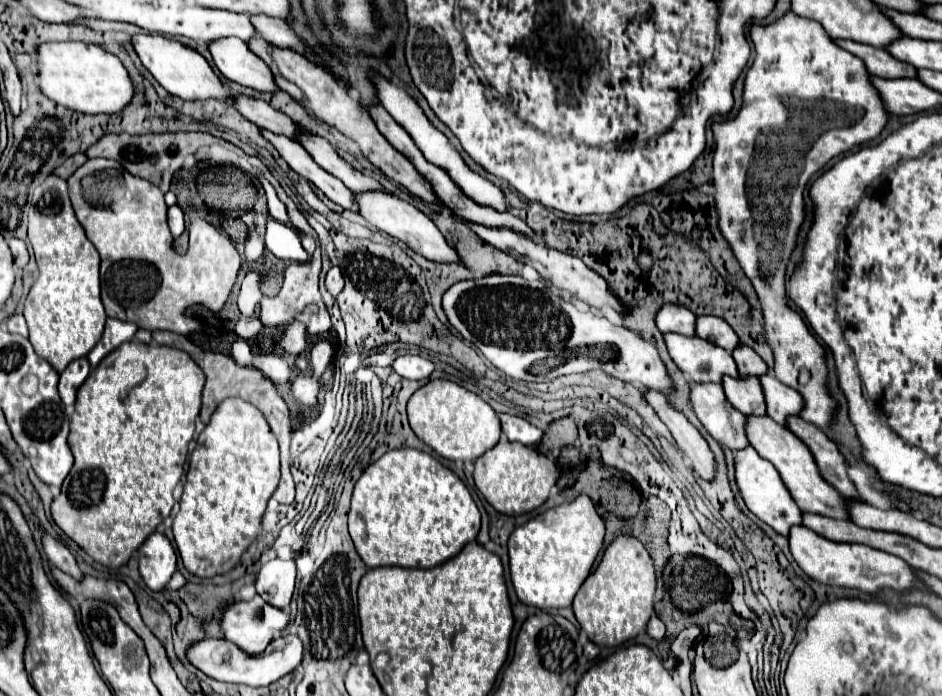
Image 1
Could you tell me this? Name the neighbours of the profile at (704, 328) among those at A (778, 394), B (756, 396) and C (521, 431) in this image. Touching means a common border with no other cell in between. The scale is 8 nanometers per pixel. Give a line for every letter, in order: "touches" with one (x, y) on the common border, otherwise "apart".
A: apart
B: apart
C: apart

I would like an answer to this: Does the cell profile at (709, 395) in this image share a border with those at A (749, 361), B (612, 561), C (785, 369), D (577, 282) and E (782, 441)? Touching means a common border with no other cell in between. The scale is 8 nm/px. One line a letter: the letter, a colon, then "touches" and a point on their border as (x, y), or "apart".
A: apart
B: apart
C: apart
D: apart
E: touches (744, 431)

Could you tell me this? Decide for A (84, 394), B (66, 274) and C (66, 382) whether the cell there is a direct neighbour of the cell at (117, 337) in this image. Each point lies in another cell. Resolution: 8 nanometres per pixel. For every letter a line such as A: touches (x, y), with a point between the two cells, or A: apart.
A: touches (112, 351)
B: touches (99, 338)
C: touches (88, 362)

